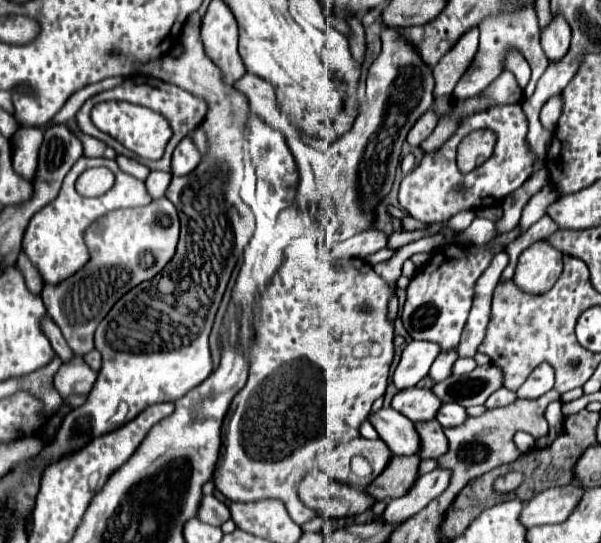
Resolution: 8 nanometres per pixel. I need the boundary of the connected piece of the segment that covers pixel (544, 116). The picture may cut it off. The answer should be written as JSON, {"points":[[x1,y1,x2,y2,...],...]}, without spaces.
{"points":[[555,95,555,97,551,97,543,105,543,109,541,109,541,123,553,123,553,121,557,121,559,111,561,111,561,95]]}

